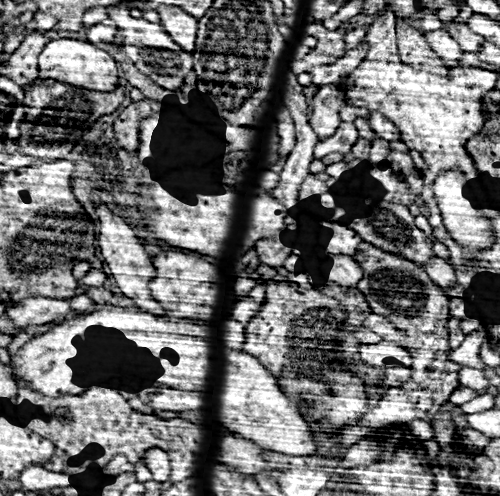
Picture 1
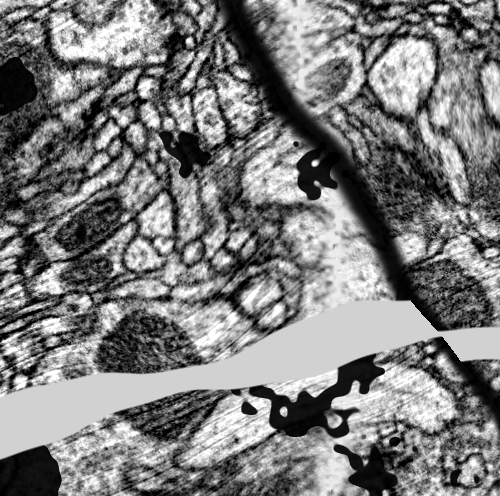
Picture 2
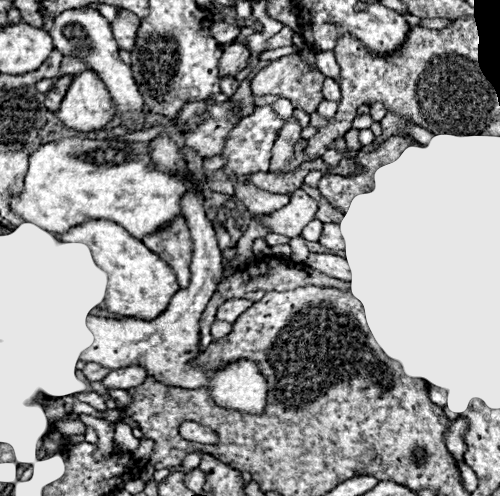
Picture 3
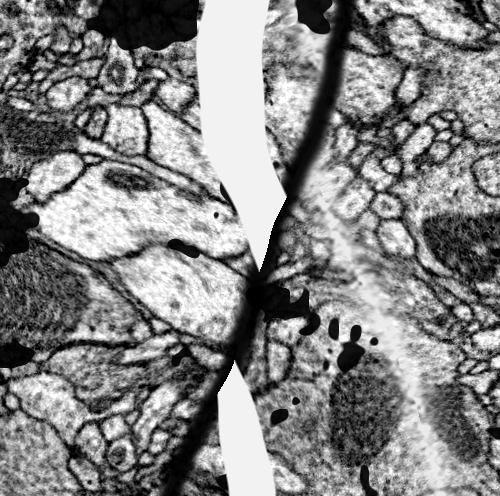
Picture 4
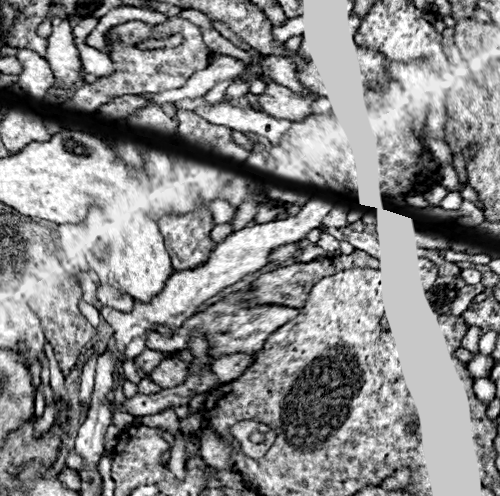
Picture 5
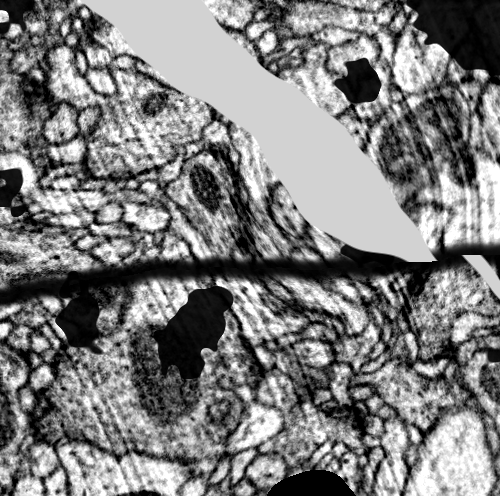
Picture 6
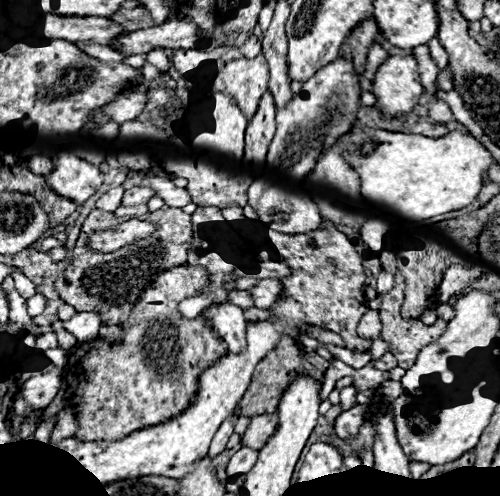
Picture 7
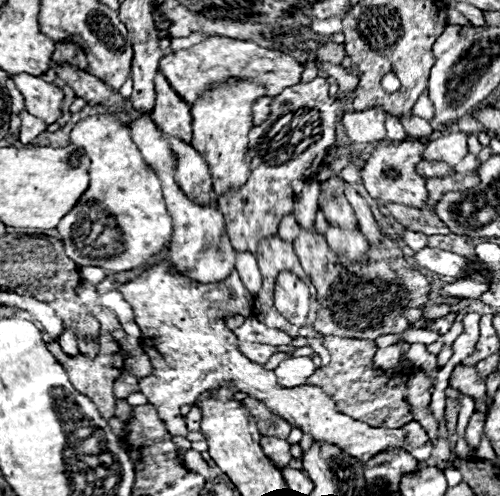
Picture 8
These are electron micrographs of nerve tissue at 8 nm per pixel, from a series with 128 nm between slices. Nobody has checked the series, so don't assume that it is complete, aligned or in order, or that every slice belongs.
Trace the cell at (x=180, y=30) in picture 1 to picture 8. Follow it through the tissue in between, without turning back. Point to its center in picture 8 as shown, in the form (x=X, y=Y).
(x=193, y=70)

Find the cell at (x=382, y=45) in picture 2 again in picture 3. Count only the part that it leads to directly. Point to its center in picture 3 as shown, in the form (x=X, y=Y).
(x=28, y=3)

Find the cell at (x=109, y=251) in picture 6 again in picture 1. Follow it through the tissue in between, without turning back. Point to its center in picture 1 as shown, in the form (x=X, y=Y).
(x=341, y=270)

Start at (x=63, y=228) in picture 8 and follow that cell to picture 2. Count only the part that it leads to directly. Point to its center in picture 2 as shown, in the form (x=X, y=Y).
(x=368, y=276)

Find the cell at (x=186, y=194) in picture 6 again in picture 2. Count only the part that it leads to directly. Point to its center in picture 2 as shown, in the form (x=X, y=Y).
(x=209, y=124)

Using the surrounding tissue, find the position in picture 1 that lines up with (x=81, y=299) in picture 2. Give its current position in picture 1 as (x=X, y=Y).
(x=389, y=320)

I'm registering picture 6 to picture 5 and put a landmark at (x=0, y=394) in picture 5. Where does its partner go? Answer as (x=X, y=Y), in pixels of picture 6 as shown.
(x=493, y=391)

